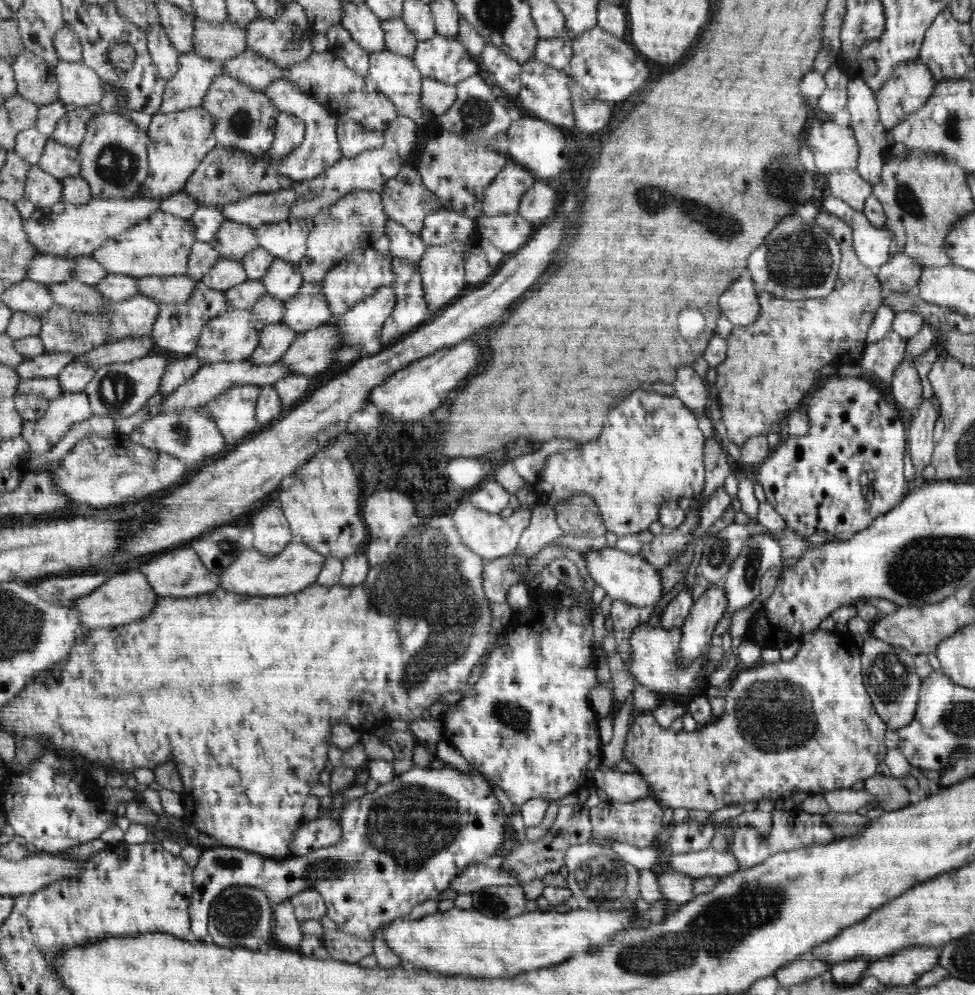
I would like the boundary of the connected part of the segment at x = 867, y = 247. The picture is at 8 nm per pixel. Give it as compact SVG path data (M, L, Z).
M834 195L828 196L824 202L818 204L852 227L852 242L856 255L863 265L877 275L879 268L887 263L895 248L894 235L890 230L885 226L872 225L863 211L854 209Z

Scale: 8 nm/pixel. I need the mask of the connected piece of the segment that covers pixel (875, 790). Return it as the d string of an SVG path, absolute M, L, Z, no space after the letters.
M875 774L864 781L864 788L875 798L877 806L886 811L906 808L910 805L909 790L892 776Z

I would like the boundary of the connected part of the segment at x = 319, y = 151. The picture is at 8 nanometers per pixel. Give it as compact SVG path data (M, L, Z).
M285 78L274 80L270 86L264 88L264 93L270 97L271 102L280 112L292 114L302 119L305 124L305 136L294 152L290 152L282 159L269 159L274 171L294 179L294 182L308 181L320 176L324 170L334 166L343 157L336 134L336 118L338 116L320 105L310 94L301 92L293 82L285 80Z

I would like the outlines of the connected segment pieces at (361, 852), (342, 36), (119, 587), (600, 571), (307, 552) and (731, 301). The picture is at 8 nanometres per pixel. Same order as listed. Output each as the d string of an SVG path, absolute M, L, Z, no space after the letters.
M446 765L437 770L414 767L400 774L391 783L367 792L344 804L340 810L341 839L333 845L302 855L275 860L258 853L232 847L204 848L198 864L194 866L192 896L190 896L191 935L194 941L205 942L208 936L208 910L213 900L229 886L248 885L263 890L274 905L282 903L304 890L317 890L326 902L327 915L350 935L373 941L396 918L409 916L412 908L426 900L434 900L440 892L448 890L450 882L464 872L470 864L484 862L486 858L503 855L509 843L510 829L506 816L491 783L476 767Z
M340 24L332 27L326 32L328 52L342 58L346 66L360 76L369 76L369 52L360 47Z
M130 572L130 574L120 574L114 578L108 578L108 582L104 586L99 586L91 594L66 604L78 611L81 626L96 629L98 627L119 627L144 618L152 612L154 606L158 606L159 600L160 597L154 593L147 578L141 572Z
M604 546L599 550L588 550L582 552L587 562L587 570L600 587L606 591L613 600L620 600L632 607L654 608L664 606L666 603L662 601L663 585L660 581L660 573L652 564L648 564L642 559L642 555L632 555L619 549Z
M294 537L294 540L288 542L286 548L276 555L266 555L254 548L243 550L234 562L218 573L220 586L227 592L258 597L282 597L298 593L317 582L318 573L326 559L328 558Z
M744 275L726 288L718 300L720 312L734 326L748 326L760 316L758 290L750 276Z

